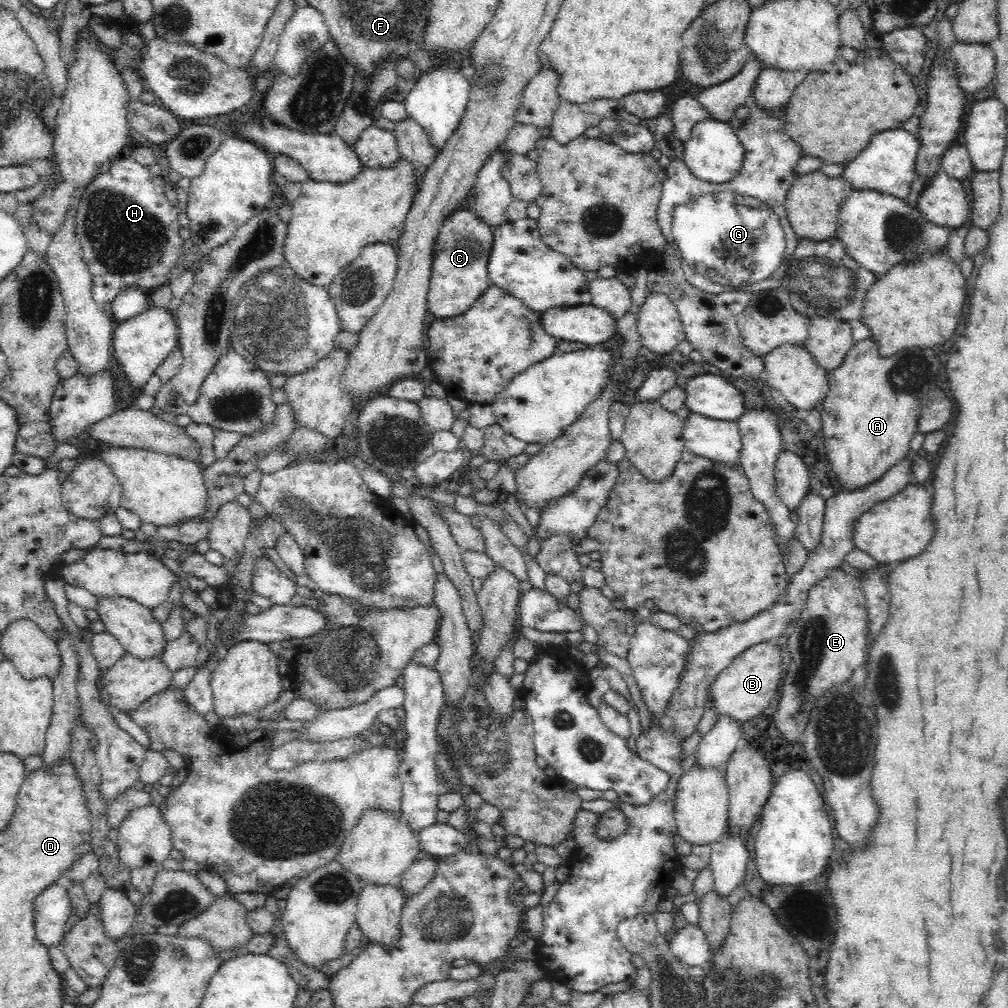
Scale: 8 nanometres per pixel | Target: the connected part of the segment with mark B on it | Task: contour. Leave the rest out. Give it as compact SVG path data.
M775 641L752 645L741 652L736 658L712 681L707 700L710 702L714 716L727 716L738 723L758 716L770 704L776 687L784 672L785 654L782 644Z

